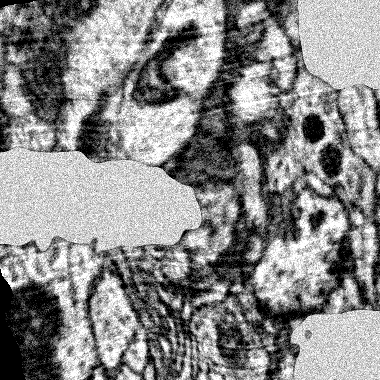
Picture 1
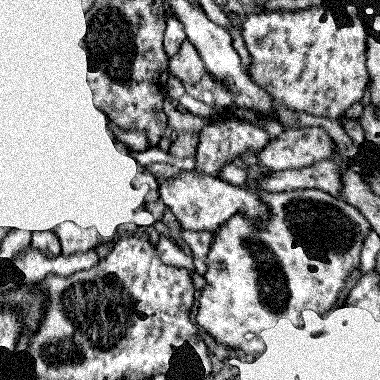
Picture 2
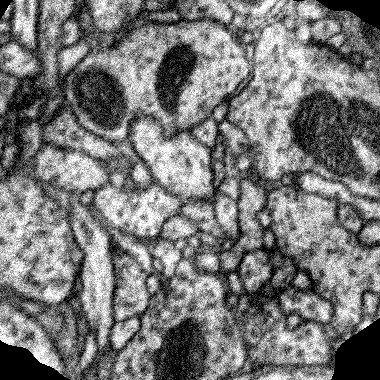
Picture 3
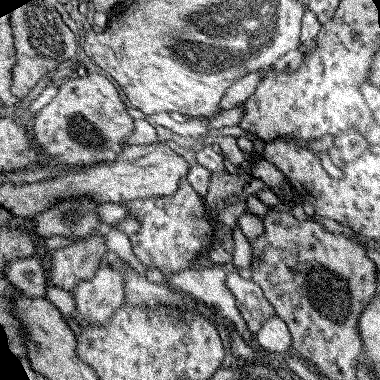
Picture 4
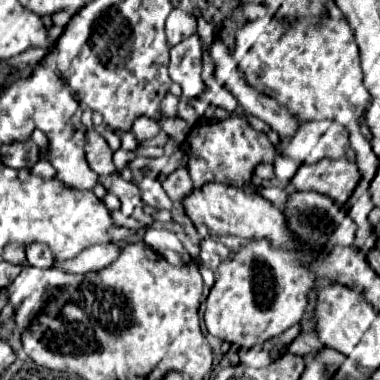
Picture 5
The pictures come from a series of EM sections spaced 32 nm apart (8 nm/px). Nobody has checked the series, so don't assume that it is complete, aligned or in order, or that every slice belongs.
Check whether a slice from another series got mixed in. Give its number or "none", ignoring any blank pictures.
1

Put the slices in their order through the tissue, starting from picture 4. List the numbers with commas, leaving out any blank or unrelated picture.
4, 5, 3, 2

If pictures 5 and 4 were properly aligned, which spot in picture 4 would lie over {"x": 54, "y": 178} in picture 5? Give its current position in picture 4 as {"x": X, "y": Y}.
{"x": 303, "y": 141}

